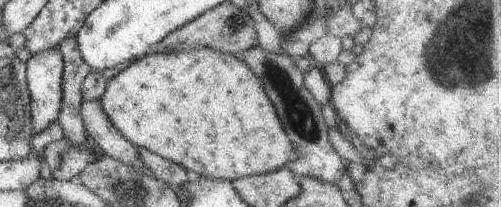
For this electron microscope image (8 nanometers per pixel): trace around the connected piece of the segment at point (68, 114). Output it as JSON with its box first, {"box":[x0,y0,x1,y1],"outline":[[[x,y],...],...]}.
{"box":[57,35,94,145],"outline":[[[76,35],[63,39],[58,49],[64,58],[62,72],[62,107],[57,118],[62,126],[63,134],[74,145],[87,142],[87,133],[81,116],[82,84],[94,70],[80,55]]]}

